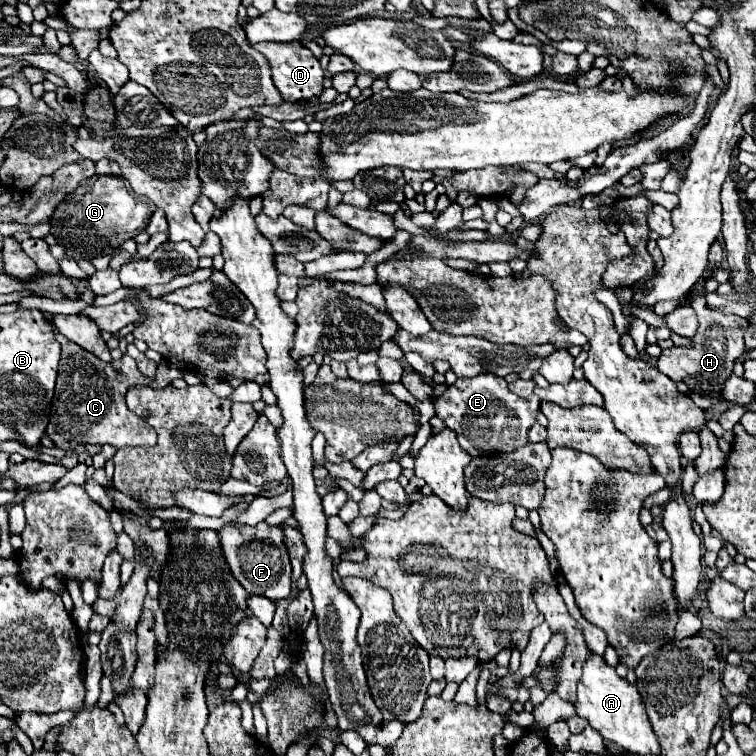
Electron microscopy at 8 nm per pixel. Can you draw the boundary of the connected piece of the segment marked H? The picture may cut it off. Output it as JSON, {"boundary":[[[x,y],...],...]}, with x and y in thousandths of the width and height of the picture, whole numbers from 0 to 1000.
{"boundary":[[[933,392],[917,394],[914,405],[925,421],[925,434],[922,434],[919,444],[914,447],[914,460],[877,463],[877,468],[869,479],[869,487],[877,495],[882,495],[890,505],[906,505],[914,519],[909,524],[935,521],[935,524],[943,524],[946,529],[951,529],[951,534],[959,534],[959,529],[954,526],[954,513],[956,513],[956,505],[970,495],[972,476],[978,471],[983,471],[983,466],[985,466],[983,442],[985,442],[991,426],[972,415],[954,415],[954,413],[938,410],[933,405]]]}

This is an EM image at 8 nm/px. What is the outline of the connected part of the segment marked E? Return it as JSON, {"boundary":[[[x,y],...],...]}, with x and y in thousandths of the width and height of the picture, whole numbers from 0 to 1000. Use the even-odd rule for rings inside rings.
{"boundary":[[[634,495],[626,500],[604,500],[604,505],[594,509],[591,519],[575,526],[578,550],[604,574],[604,582],[612,595],[623,603],[642,601],[668,601],[679,598],[687,590],[697,587],[697,571],[710,556],[713,545],[713,524],[687,526],[673,519],[668,500],[655,495]]]}

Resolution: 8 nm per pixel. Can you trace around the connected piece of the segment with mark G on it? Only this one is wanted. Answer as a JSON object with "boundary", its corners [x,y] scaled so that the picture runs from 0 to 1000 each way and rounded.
{"boundary":[[[123,233],[107,241],[97,257],[89,257],[89,262],[75,270],[65,296],[73,304],[67,310],[75,315],[75,323],[83,325],[97,344],[120,344],[128,339],[142,339],[165,317],[192,304],[200,283],[200,267],[171,257],[168,241],[163,235]]]}

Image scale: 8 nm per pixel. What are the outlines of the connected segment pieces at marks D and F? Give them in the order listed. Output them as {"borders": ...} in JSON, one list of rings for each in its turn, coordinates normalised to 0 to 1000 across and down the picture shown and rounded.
{"borders":[[[[351,56],[351,58],[335,58],[335,63],[356,77],[361,93],[361,111],[377,135],[409,132],[427,122],[427,90],[417,77],[417,71],[406,66],[398,56],[382,56],[382,58]]],[[[351,690],[340,696],[295,696],[287,704],[290,722],[295,728],[295,735],[303,746],[303,754],[313,765],[313,770],[329,780],[329,786],[351,788],[356,794],[374,794],[385,786],[385,746],[380,722],[374,720],[374,701],[353,696]]]]}

